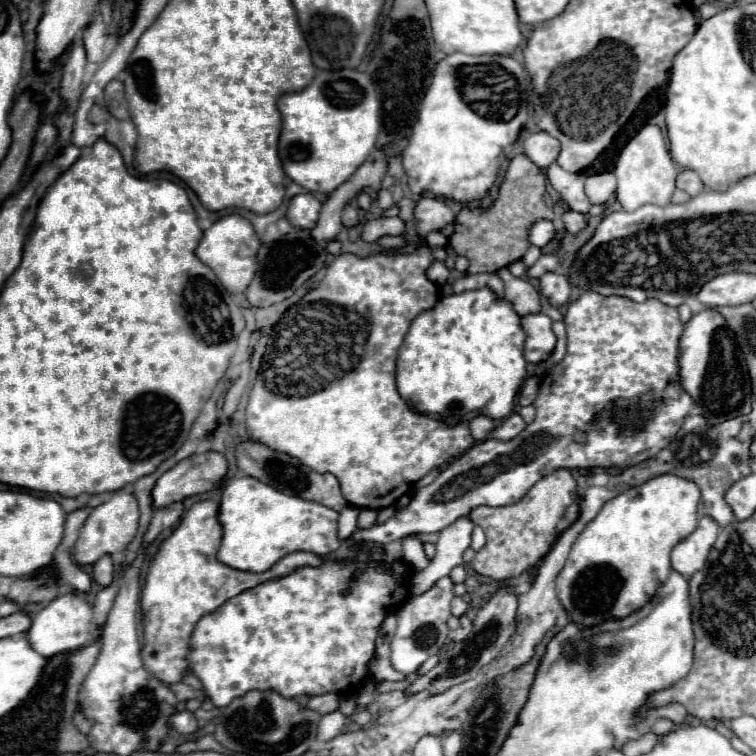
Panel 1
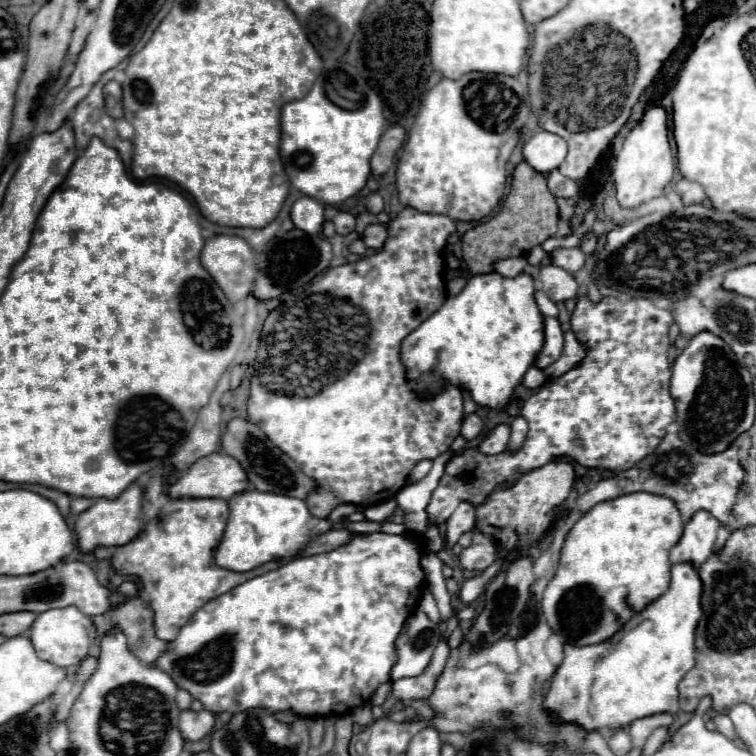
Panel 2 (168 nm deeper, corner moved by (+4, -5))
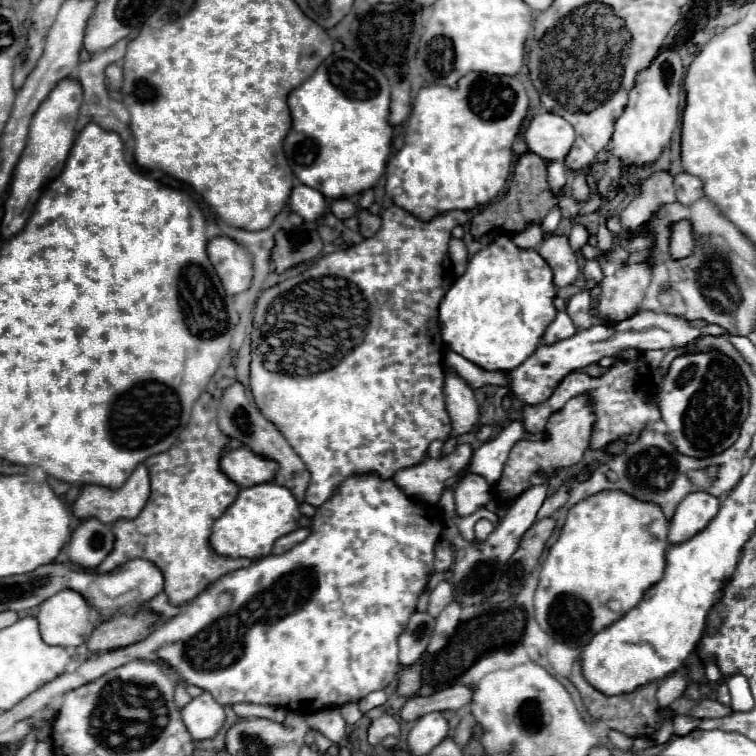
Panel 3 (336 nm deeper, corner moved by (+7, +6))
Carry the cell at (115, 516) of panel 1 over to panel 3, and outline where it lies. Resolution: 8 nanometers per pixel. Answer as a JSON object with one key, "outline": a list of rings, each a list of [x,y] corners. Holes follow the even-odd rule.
{"outline":[[[144,464],[136,466],[122,488],[110,490],[106,486],[84,484],[78,500],[74,502],[74,514],[78,518],[98,516],[104,524],[112,524],[120,518],[134,518],[144,508],[150,496],[150,476]]]}

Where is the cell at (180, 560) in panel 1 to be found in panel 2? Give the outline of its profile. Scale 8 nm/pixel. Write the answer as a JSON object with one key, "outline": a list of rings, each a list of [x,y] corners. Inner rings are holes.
{"outline":[[[169,469],[149,473],[145,481],[143,513],[147,527],[137,541],[123,547],[113,547],[113,567],[127,575],[137,575],[143,583],[143,597],[153,611],[153,629],[161,641],[173,641],[179,629],[201,609],[207,601],[231,591],[233,587],[273,571],[281,561],[269,561],[253,571],[235,573],[215,565],[213,553],[223,537],[229,517],[227,501],[223,499],[169,499],[163,491],[163,477]]]}

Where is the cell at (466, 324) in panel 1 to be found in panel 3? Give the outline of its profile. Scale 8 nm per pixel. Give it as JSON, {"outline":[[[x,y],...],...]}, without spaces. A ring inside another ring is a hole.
{"outline":[[[502,234],[472,256],[464,276],[442,298],[438,316],[442,340],[484,370],[508,372],[542,342],[544,330],[556,318],[556,296],[548,262],[536,250],[518,248],[508,234]]]}

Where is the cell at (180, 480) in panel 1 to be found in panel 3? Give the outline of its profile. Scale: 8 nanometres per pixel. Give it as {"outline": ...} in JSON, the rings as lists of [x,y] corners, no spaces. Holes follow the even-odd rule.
{"outline":[[[248,448],[228,450],[220,460],[226,476],[236,482],[240,488],[248,488],[254,484],[272,482],[278,472],[278,462],[258,456]]]}

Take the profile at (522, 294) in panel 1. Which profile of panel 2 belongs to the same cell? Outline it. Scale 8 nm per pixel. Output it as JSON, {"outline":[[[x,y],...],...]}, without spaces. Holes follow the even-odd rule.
{"outline":[[[535,291],[535,301],[537,301],[537,307],[539,307],[539,311],[545,315],[545,317],[557,317],[557,305],[545,295],[545,293],[541,293],[541,291]]]}

